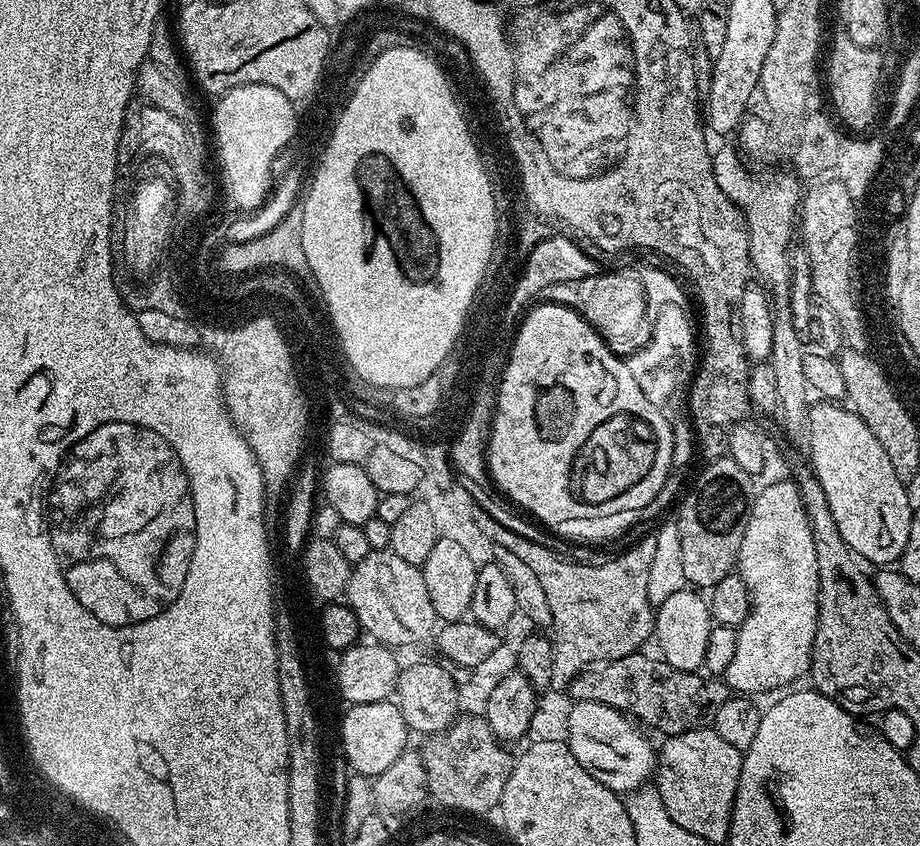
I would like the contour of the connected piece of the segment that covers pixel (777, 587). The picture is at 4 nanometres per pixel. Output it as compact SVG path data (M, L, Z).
M788 478L788 480L776 480L773 484L768 484L764 489L761 490L760 493L753 495L750 500L750 507L746 513L746 519L744 520L744 533L742 534L742 542L740 543L740 555L738 557L738 575L740 577L740 581L746 586L746 590L748 591L748 613L746 614L746 618L742 623L736 628L736 645L734 646L734 658L730 662L730 666L726 666L726 670L723 674L723 681L728 685L729 689L733 693L736 694L756 694L752 692L772 692L775 688L784 688L787 689L789 686L787 684L792 684L796 679L799 678L800 675L807 673L812 666L812 643L814 642L814 638L816 637L816 628L818 626L818 618L820 617L820 583L818 582L818 554L814 554L814 534L812 533L812 527L810 526L810 522L808 521L808 515L806 514L806 510L804 509L804 503L802 502L802 498L800 497L800 491L798 490L798 486L796 485L795 479Z

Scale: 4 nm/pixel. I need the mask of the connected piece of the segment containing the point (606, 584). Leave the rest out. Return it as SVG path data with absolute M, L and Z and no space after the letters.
M477 511L479 528L495 546L506 546L538 578L546 602L550 602L554 637L555 679L569 682L588 665L617 660L639 652L654 636L654 601L648 595L650 562L654 562L655 539L640 540L613 560L594 566L578 566L552 548L538 542L526 542L514 530L506 530L490 514Z

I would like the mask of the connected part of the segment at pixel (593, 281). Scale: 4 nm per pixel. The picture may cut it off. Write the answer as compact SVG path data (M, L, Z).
M600 270L571 287L555 291L554 298L562 306L575 310L603 338L609 350L621 358L628 358L652 339L652 318L648 316L644 283L640 275L639 271Z

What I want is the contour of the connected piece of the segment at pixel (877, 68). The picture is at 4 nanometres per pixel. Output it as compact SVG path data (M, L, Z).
M840 34L828 56L828 92L836 107L835 119L856 134L867 133L864 131L875 122L876 111L880 108L880 79L884 76L884 60L878 53L876 48L863 48L847 34Z

